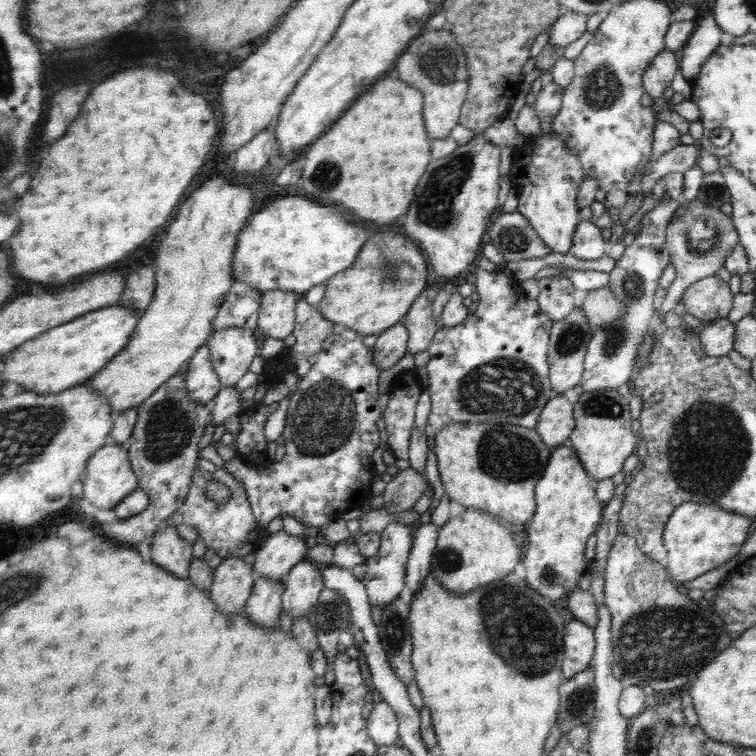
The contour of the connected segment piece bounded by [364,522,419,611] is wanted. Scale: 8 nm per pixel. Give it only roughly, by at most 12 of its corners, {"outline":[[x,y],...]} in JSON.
{"outline":[[390,523],[364,578],[384,610],[404,592],[419,523]]}

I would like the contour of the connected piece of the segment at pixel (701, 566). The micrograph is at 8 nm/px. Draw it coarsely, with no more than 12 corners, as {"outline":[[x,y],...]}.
{"outline":[[682,502],[663,532],[677,584],[729,562],[752,521]]}

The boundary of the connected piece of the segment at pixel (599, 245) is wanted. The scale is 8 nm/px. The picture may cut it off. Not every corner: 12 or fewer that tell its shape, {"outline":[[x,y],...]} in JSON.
{"outline":[[580,220],[570,254],[602,258],[608,243],[590,220]]}

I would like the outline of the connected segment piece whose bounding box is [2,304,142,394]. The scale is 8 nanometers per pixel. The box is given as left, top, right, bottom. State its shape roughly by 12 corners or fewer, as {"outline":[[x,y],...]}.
{"outline":[[122,304],[6,355],[4,382],[36,394],[88,384],[127,348]]}

